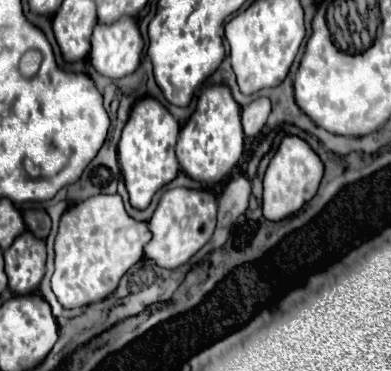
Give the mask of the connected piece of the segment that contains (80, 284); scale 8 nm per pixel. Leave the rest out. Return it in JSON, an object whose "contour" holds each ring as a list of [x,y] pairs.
{"contour":[[[98,194],[68,208],[60,218],[56,236],[56,270],[52,292],[64,308],[78,308],[112,294],[128,268],[142,258],[142,248],[152,234],[146,222],[138,222],[124,210],[120,194]]]}

